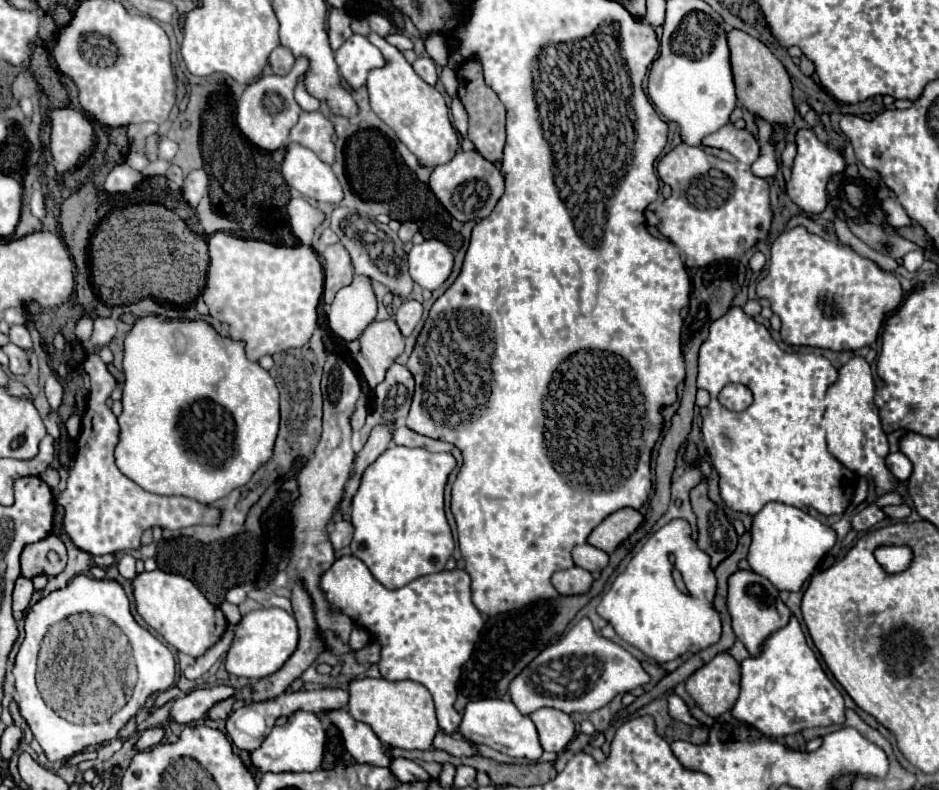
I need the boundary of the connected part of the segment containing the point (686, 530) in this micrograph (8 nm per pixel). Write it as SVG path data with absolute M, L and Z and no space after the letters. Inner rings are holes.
M676 518L656 530L640 552L630 560L626 570L616 576L610 590L604 594L598 614L608 620L614 630L646 656L668 662L686 652L700 652L720 640L722 622L714 608L716 576L710 566L710 556L692 540L688 520ZM672 562L682 574L686 592L678 590L672 578ZM638 614L638 618L636 618Z

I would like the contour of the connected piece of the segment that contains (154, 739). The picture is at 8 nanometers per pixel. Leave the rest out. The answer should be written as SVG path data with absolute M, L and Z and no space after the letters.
M158 726L158 728L148 728L148 730L144 730L144 732L140 734L140 738L138 738L138 742L136 742L136 748L138 748L138 750L142 750L142 748L152 748L152 746L156 746L156 744L162 742L164 734L166 734L166 730L164 730L162 726Z

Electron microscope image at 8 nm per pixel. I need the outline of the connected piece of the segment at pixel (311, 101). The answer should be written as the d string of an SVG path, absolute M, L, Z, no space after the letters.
M302 78L298 80L298 86L296 86L294 96L296 96L296 102L300 104L300 108L302 108L302 110L306 110L306 112L310 112L310 110L318 110L318 108L320 108L320 102L318 102L314 96L310 96L306 90L304 90Z

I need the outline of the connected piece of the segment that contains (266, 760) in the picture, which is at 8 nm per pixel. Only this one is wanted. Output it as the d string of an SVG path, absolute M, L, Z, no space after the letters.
M294 712L284 726L274 726L260 748L250 752L250 762L258 772L314 772L324 756L324 728L314 712Z

